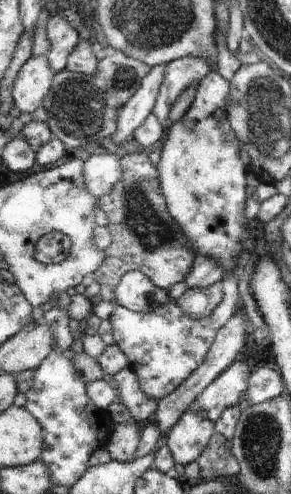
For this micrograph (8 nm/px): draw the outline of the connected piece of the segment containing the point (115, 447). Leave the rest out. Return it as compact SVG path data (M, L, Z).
M108 423L109 433L104 448L111 460L129 462L137 449L139 429L134 423Z

